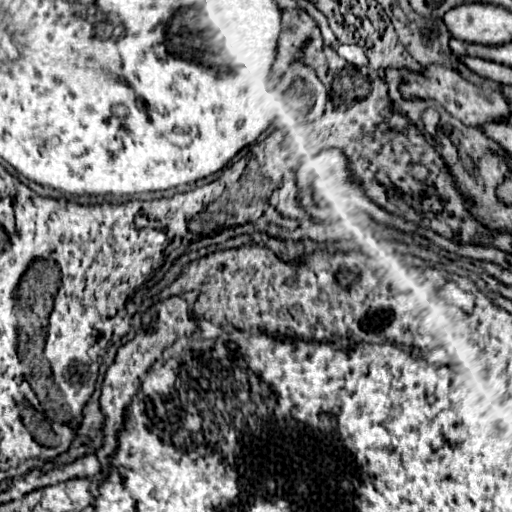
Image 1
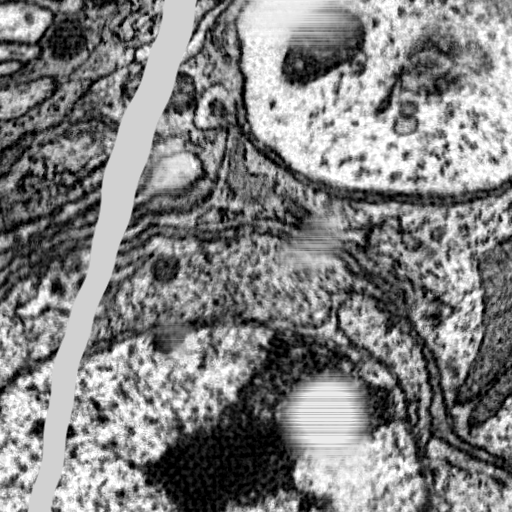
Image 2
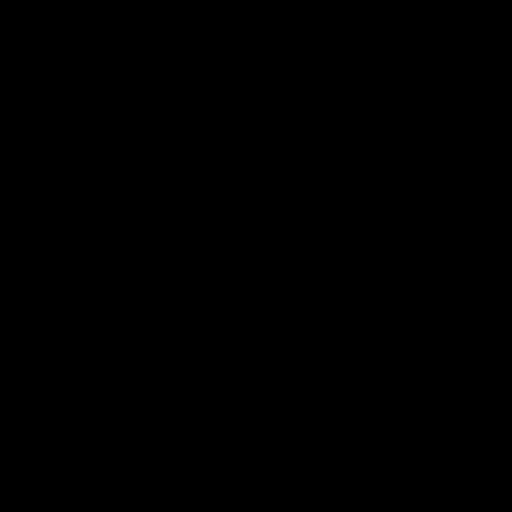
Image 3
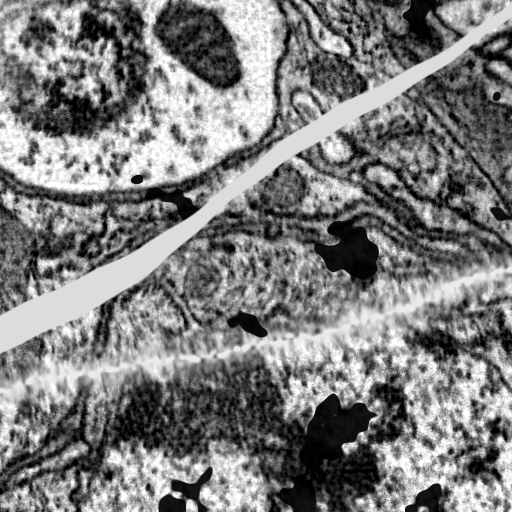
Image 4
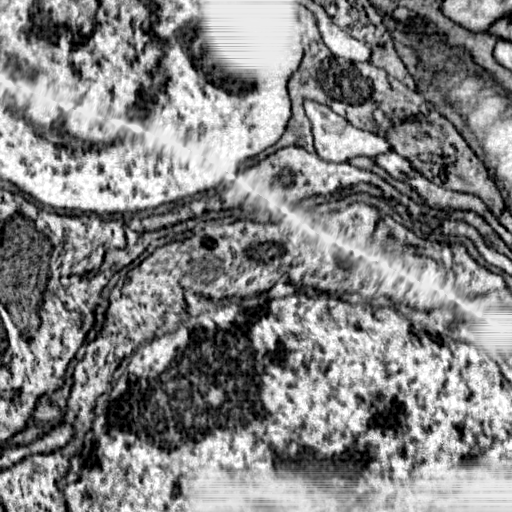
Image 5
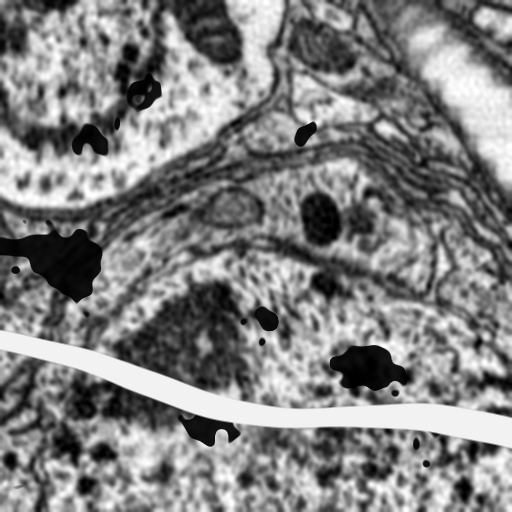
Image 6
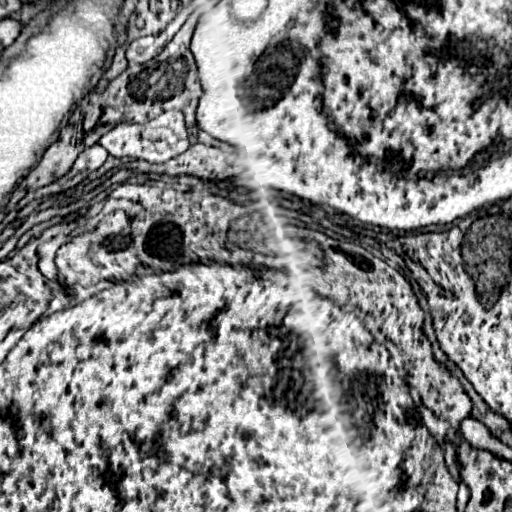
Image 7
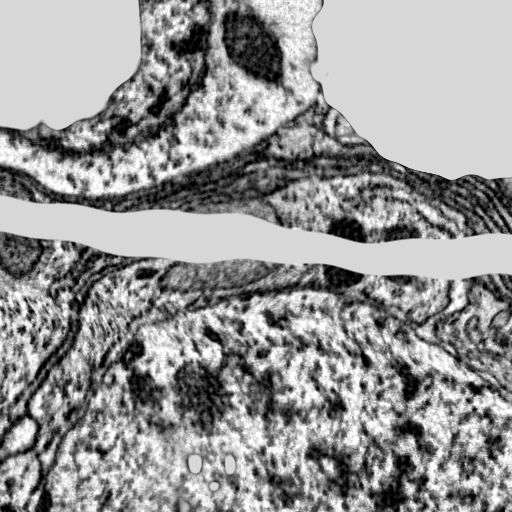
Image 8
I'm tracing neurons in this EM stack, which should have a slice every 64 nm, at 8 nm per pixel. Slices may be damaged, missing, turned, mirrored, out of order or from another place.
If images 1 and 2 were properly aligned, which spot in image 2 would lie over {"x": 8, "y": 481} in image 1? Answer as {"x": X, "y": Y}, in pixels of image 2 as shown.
{"x": 504, "y": 472}

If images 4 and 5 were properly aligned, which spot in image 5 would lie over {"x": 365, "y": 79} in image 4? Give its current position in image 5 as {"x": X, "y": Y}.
{"x": 371, "y": 82}

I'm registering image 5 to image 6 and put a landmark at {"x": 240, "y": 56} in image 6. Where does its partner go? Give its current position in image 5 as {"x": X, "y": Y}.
{"x": 261, "y": 93}

